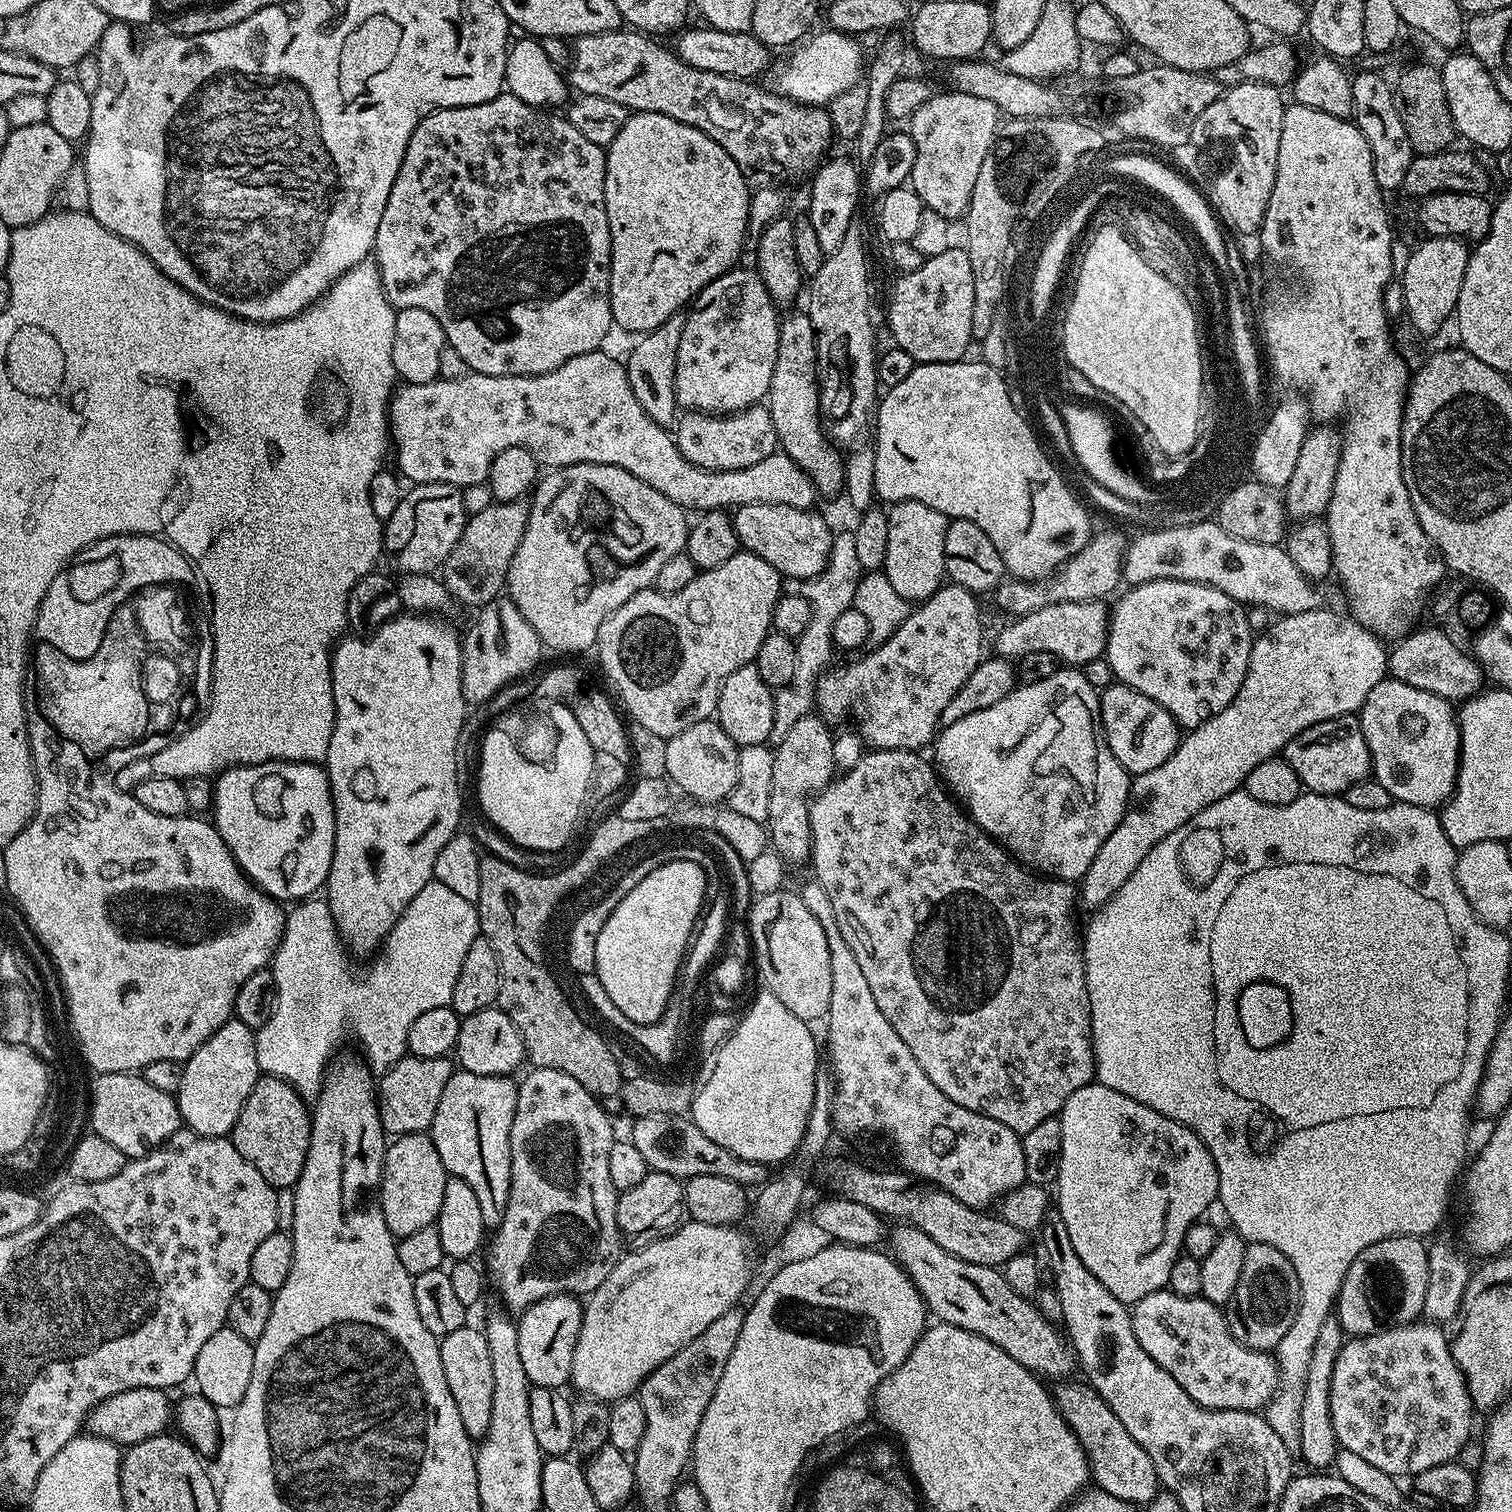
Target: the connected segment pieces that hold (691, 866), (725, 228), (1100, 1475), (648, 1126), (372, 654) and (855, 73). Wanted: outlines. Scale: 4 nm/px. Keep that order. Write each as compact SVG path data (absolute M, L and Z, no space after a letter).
M688 860L668 862L652 874L646 874L646 878L642 878L642 882L638 882L638 886L634 886L634 890L630 890L630 894L626 894L618 906L614 906L614 914L606 918L602 934L598 934L595 973L606 994L610 994L610 1002L614 1002L614 1006L618 1006L626 1018L640 1024L656 1023L662 1018L673 989L677 987L687 939L690 938L692 927L699 921L706 890L707 878L701 865Z
M634 112L618 130L618 136L614 142L610 142L606 149L606 190L604 201L606 202L606 218L610 222L610 238L612 239L612 269L610 270L610 310L612 311L612 323L617 329L624 332L636 332L643 334L652 332L662 322L666 322L672 316L677 315L685 306L691 305L696 295L710 282L714 282L722 274L737 267L740 251L746 245L748 233L748 201L750 199L750 187L746 181L744 169L714 142L702 130L694 130L694 126L686 126L686 122L674 122L674 118L666 118L666 114L654 114L653 112Z
M1068 1378L1057 1383L1051 1389L1053 1400L1064 1421L1074 1430L1078 1442L1088 1459L1090 1480L1095 1487L1106 1494L1114 1494L1114 1498L1122 1498L1137 1506L1149 1504L1161 1491L1162 1485L1154 1470L1154 1462L1150 1462L1150 1454L1130 1438L1126 1426L1118 1419L1118 1414L1106 1406L1106 1402L1093 1390L1087 1382L1075 1384L1075 1379Z
M638 1116L632 1128L630 1139L642 1158L646 1158L649 1169L653 1172L670 1174L683 1182L698 1174L711 1174L718 1178L730 1178L730 1182L738 1182L745 1186L759 1186L769 1179L769 1165L750 1162L738 1158L738 1154L730 1154L726 1146L718 1146L718 1142L706 1138L702 1130L684 1116Z
M400 614L363 638L352 634L341 639L331 651L336 717L326 771L332 787L336 837L326 899L335 931L337 928L341 938L356 952L375 953L383 945L384 937L394 930L418 890L432 883L438 850L461 827L456 743L464 728L466 709L462 694L462 640L450 625L436 619L440 618Z
M823 31L809 35L787 53L789 56L785 60L776 60L771 65L767 73L771 91L799 104L828 106L831 100L838 99L843 92L861 83L866 68L866 56L864 60L864 52L860 49L861 41L855 36L847 36L845 32Z

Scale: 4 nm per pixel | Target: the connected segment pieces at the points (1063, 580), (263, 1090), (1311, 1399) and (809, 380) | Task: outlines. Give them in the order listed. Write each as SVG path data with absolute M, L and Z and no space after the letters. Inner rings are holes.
M1097 531L1089 540L1088 545L1082 550L1078 550L1078 554L1074 554L1074 558L1067 560L1059 572L1055 573L1047 583L1008 578L996 589L994 599L1000 603L1002 611L1012 612L1008 614L1013 617L1024 616L1027 612L1038 610L1047 603L1103 601L1104 596L1110 595L1109 597L1111 597L1121 587L1125 547L1126 536L1124 540L1122 533Z
M261 1075L254 1090L250 1090L250 1094L238 1114L238 1122L234 1122L230 1133L232 1145L236 1147L238 1154L242 1154L242 1158L246 1158L246 1162L250 1162L250 1166L254 1166L254 1170L258 1170L258 1174L262 1174L262 1178L266 1178L266 1182L270 1182L272 1187L277 1190L291 1189L298 1182L304 1169L306 1150L310 1146L312 1137L310 1108L309 1105L304 1104L307 1104L305 1097L296 1091L293 1084L287 1084L277 1076Z
M1334 1314L1322 1322L1318 1330L1318 1339L1314 1342L1314 1354L1310 1356L1310 1371L1304 1375L1304 1397L1302 1398L1302 1414L1300 1415L1300 1451L1302 1458L1312 1470L1328 1470L1336 1462L1336 1435L1334 1422L1330 1414L1330 1378L1334 1378L1334 1362L1338 1362L1338 1354L1342 1350L1346 1333L1340 1320Z
M803 311L784 316L778 334L778 359L766 397L766 407L774 422L779 447L810 478L821 497L839 497L844 490L845 457L829 440L820 419L820 383L816 380L816 335Z

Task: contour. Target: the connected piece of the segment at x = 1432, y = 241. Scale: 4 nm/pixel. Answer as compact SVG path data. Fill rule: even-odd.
M1429 236L1421 239L1421 244L1408 256L1404 264L1404 310L1406 320L1412 323L1416 332L1424 336L1432 336L1444 323L1453 319L1458 302L1458 294L1462 290L1462 278L1466 278L1466 262L1468 261L1469 245L1455 236Z

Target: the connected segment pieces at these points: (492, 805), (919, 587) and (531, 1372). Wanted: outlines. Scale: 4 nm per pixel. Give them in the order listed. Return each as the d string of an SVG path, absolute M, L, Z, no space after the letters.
M556 704L556 728L560 728L560 756L556 768L532 768L516 760L516 752L508 748L503 727L484 736L480 744L480 804L489 816L492 828L499 830L513 844L541 854L556 852L572 836L580 807L588 798L588 783L592 781L594 754L590 738L578 726L578 718L564 704Z
M903 500L887 509L890 534L886 537L886 558L882 569L884 576L890 578L890 586L898 590L898 594L909 602L923 602L945 583L944 555L946 554L946 530L949 517L944 516L934 506L926 506L926 502Z
M548 1296L519 1313L518 1355L522 1357L529 1384L537 1388L563 1389L571 1381L574 1346L583 1317L581 1301L575 1296Z

